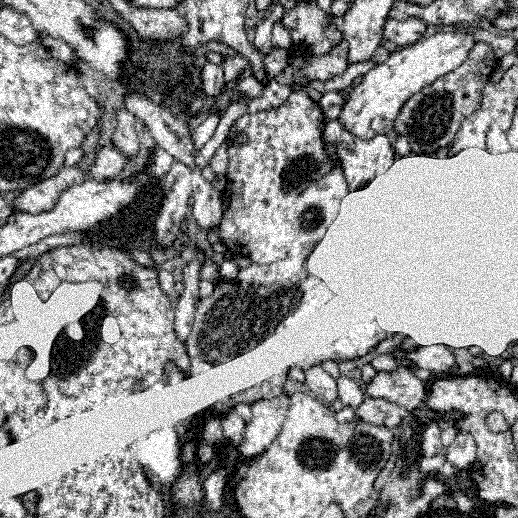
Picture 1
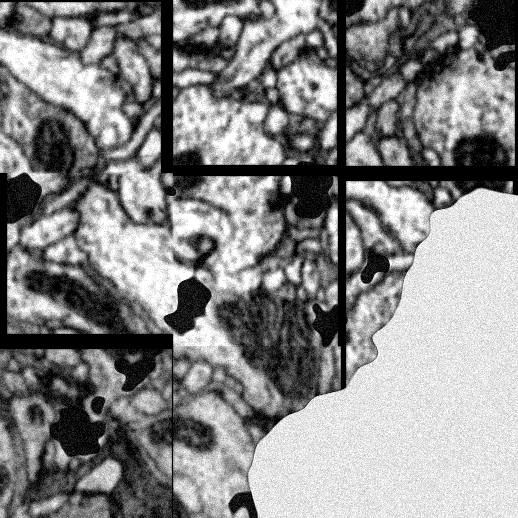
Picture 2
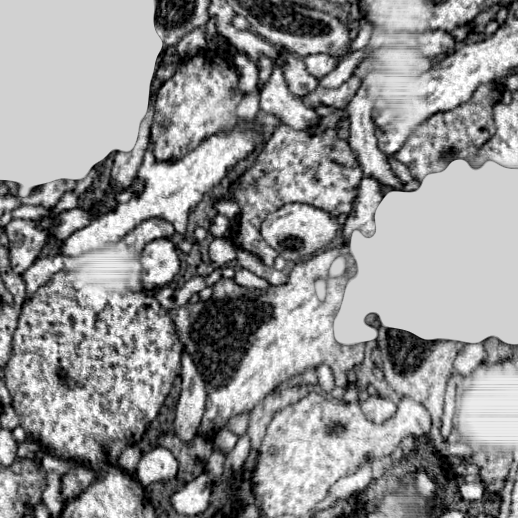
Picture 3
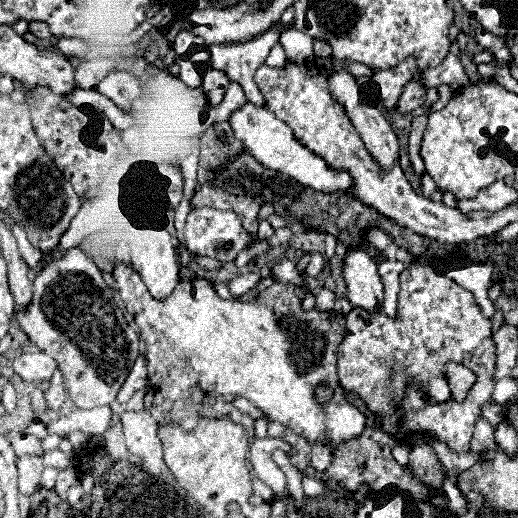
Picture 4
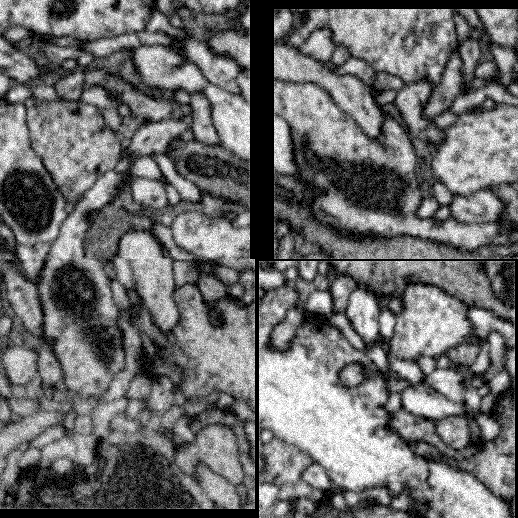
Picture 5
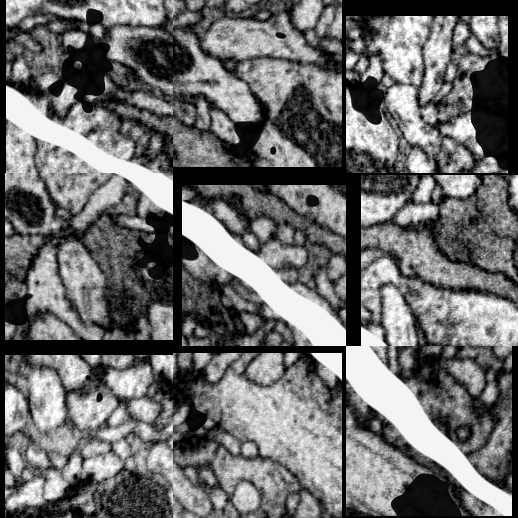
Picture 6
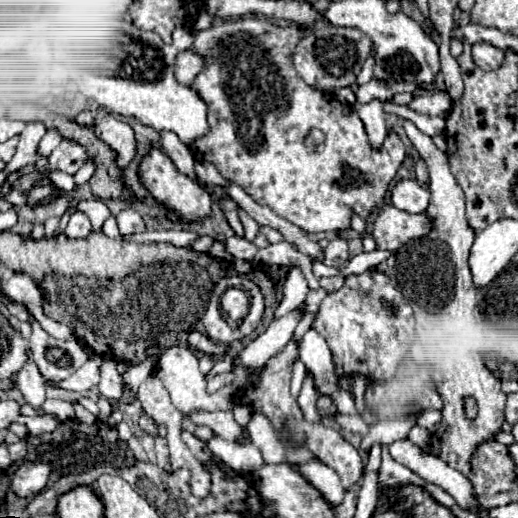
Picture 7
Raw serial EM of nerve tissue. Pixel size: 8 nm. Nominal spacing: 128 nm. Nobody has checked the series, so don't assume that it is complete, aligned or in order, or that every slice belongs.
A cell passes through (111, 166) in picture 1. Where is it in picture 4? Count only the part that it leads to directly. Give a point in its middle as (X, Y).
(377, 135)

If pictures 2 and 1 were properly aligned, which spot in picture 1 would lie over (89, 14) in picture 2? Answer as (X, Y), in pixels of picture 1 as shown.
(397, 12)

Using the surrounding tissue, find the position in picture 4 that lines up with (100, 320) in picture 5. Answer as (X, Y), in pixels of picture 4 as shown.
(105, 330)

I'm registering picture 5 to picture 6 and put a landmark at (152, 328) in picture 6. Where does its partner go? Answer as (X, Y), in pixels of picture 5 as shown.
(145, 316)

